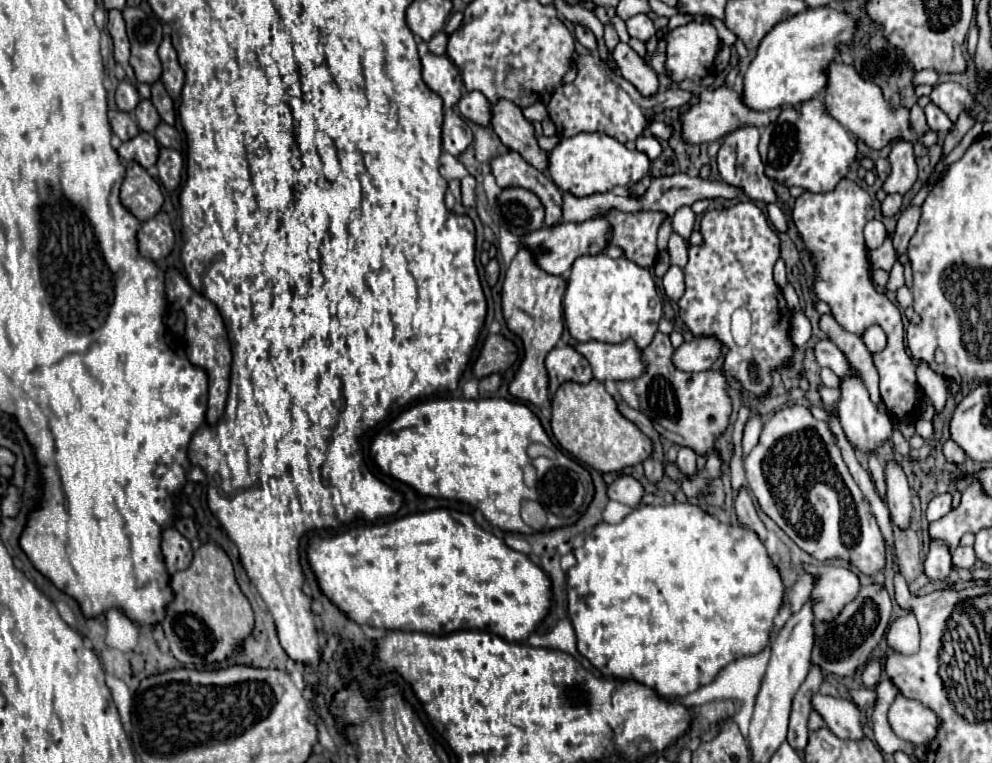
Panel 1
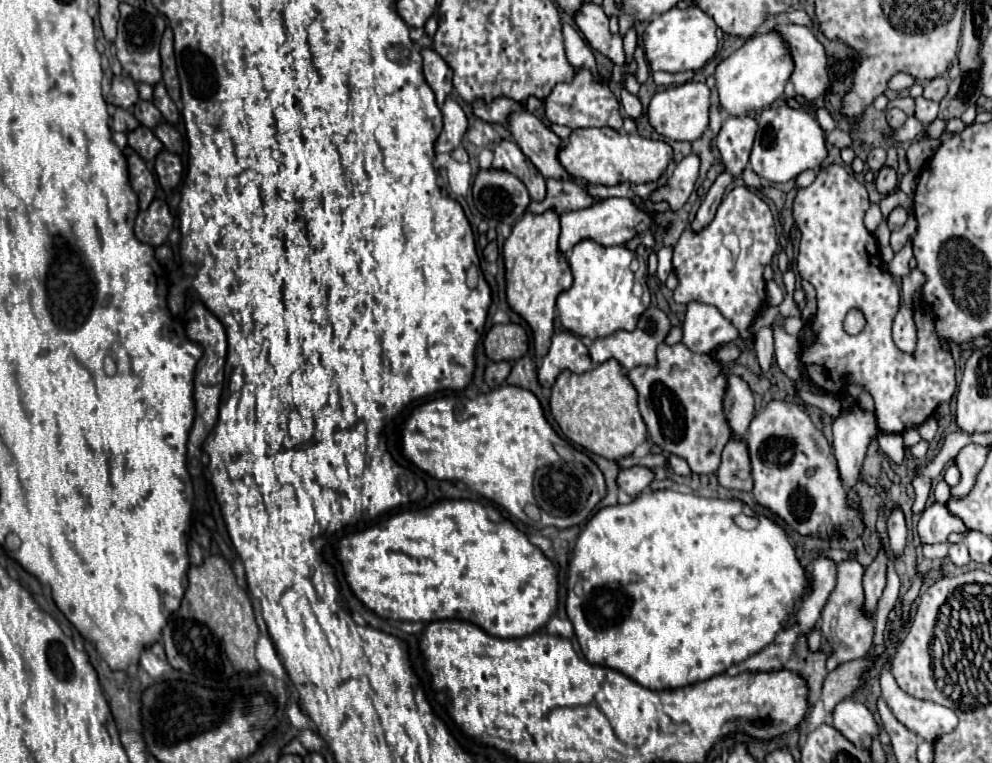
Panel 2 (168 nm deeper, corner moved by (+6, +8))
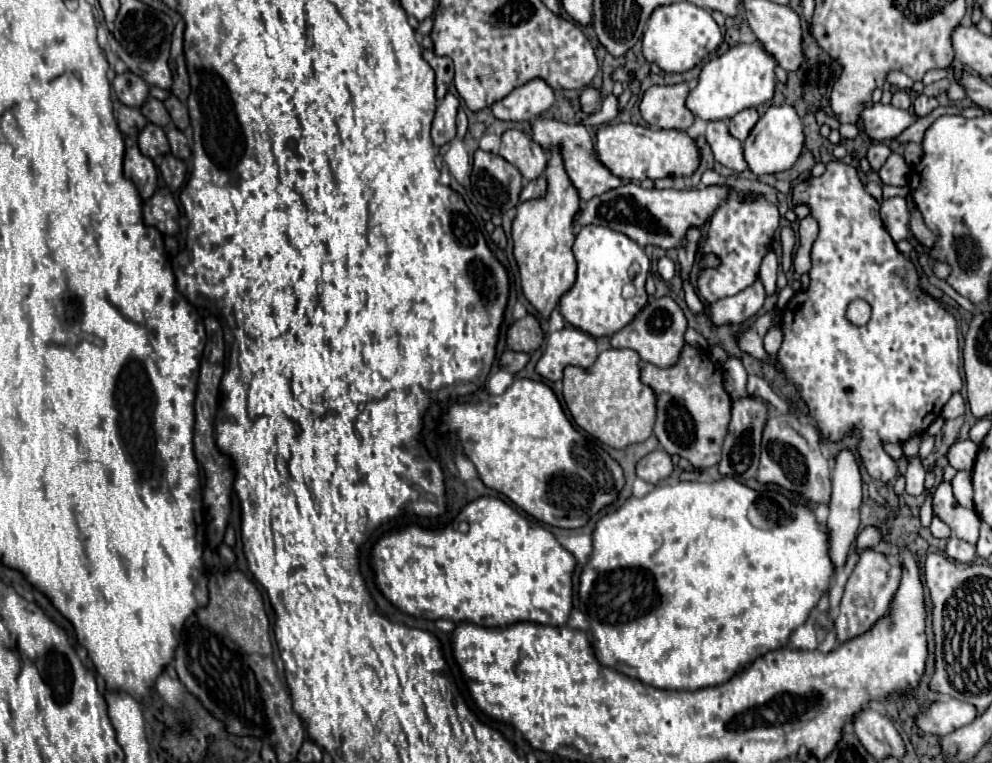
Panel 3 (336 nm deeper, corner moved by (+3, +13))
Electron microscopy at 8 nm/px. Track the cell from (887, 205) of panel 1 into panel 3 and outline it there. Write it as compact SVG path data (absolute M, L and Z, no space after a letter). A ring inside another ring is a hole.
M892 153L888 157L888 161L882 165L882 169L878 171L884 185L896 185L896 187L908 185L908 173L910 173L910 169L908 169L904 157L896 155L896 153Z

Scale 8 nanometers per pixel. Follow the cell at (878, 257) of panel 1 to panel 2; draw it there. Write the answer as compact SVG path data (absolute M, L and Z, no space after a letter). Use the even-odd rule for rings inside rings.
M911 214L911 218L905 222L905 226L903 226L901 230L891 232L891 248L893 248L895 252L899 252L899 250L913 238L915 230L917 230L917 220L915 220L913 214Z

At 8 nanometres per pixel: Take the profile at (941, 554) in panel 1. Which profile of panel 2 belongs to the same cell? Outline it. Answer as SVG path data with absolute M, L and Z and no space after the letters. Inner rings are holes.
M933 502L927 506L919 518L917 528L921 542L927 544L947 542L947 536L954 532L969 532L967 526L963 526L963 520L955 518L955 514L951 514L943 502Z

